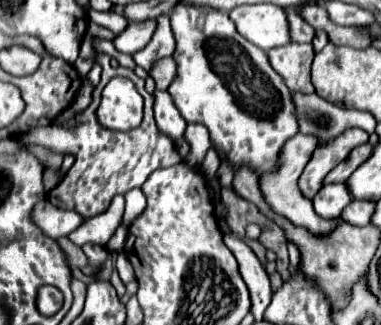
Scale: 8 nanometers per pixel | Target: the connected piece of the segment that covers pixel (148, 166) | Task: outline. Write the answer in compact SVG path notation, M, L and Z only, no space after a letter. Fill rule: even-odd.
M86 34L80 46L82 58L94 58L96 62L102 64L102 78L100 78L100 84L96 86L96 90L92 94L92 104L82 114L78 114L76 118L64 122L64 126L50 124L46 128L36 128L34 132L28 132L30 144L42 144L42 146L50 148L52 152L74 154L74 168L66 174L66 180L69 178L69 181L61 181L53 190L46 193L46 200L58 208L76 210L78 214L84 214L84 216L94 216L94 214L104 212L116 194L126 194L128 190L142 186L154 170L166 168L166 166L176 166L182 160L174 148L174 140L170 136L162 134L154 122L154 114L152 114L154 96L146 94L144 80L140 80L128 68L122 68L122 66L112 68L108 55L96 53L92 44L93 37ZM114 76L130 78L136 84L136 90L140 94L144 94L144 102L146 102L144 120L138 128L128 130L128 132L104 128L96 118L102 88Z

